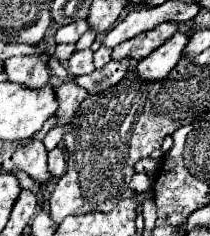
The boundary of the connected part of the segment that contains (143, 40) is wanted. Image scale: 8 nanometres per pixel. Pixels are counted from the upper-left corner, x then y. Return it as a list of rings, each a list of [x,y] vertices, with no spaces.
[[[160,24],[156,26],[154,30],[150,32],[144,32],[132,40],[126,40],[122,44],[118,44],[114,50],[112,50],[112,60],[114,62],[120,62],[124,58],[132,58],[136,62],[140,62],[142,58],[146,58],[148,54],[152,54],[158,46],[162,46],[168,38],[172,38],[172,34],[178,32],[178,26],[176,24]]]

